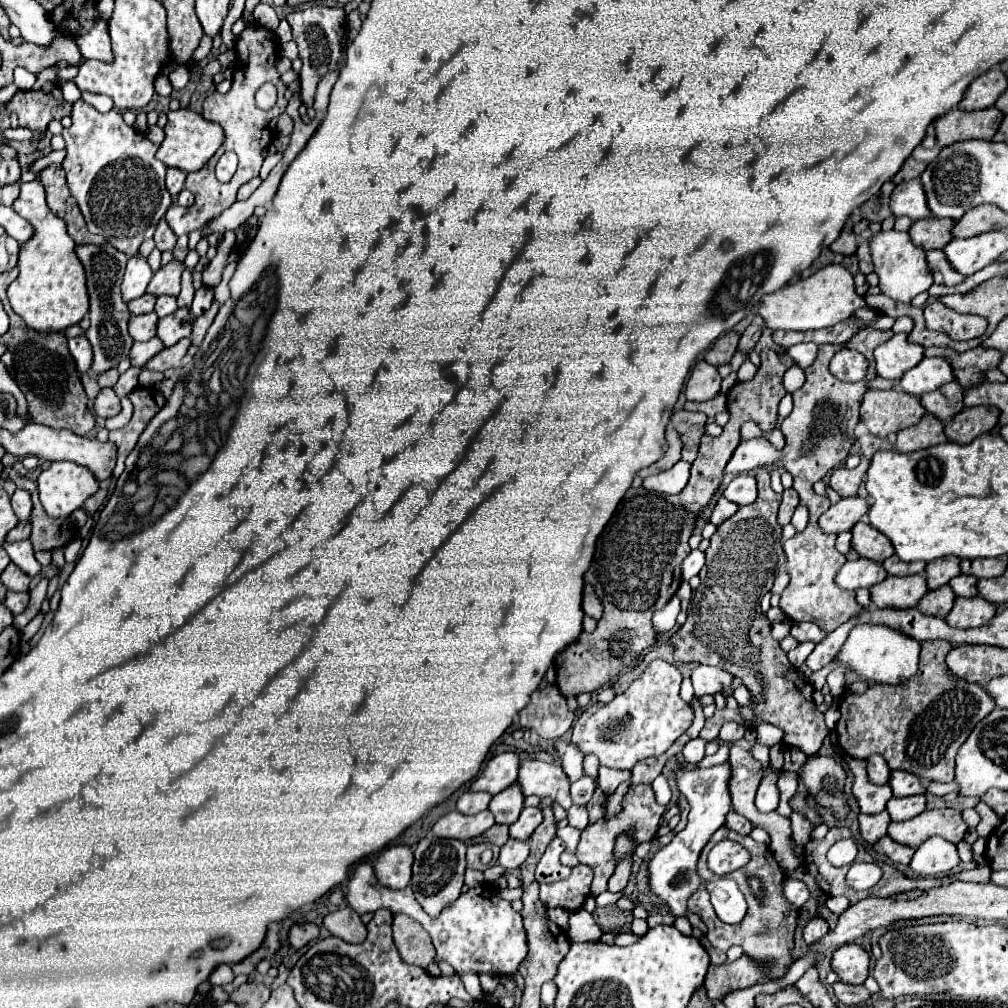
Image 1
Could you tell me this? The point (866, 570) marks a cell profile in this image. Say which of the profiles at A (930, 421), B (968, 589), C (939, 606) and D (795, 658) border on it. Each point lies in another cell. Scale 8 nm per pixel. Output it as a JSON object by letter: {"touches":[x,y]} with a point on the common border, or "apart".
{"A":"apart","B":"apart","C":"apart","D":"apart"}

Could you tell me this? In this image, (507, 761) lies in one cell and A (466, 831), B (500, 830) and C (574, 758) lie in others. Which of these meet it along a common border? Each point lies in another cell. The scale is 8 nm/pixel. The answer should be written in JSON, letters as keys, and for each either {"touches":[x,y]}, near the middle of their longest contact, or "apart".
{"A":"apart","B":"apart","C":"apart"}

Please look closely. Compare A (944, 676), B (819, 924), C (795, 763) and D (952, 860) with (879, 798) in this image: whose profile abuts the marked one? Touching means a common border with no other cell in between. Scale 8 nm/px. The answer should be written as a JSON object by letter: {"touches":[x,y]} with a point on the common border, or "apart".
{"A":{"touches":[855,758]},"B":"apart","C":"apart","D":"apart"}

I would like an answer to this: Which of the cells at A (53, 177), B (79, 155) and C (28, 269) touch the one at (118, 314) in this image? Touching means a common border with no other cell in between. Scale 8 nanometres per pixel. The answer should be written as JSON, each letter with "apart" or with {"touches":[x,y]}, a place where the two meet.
{"A":{"touches":[90,243]},"B":{"touches":[116,248]},"C":{"touches":[85,278]}}

